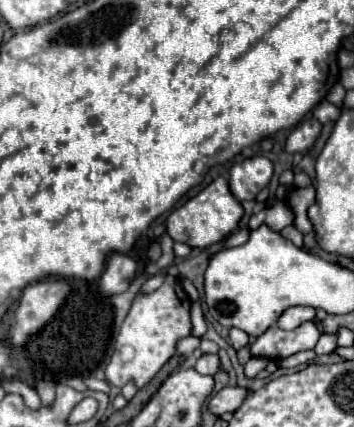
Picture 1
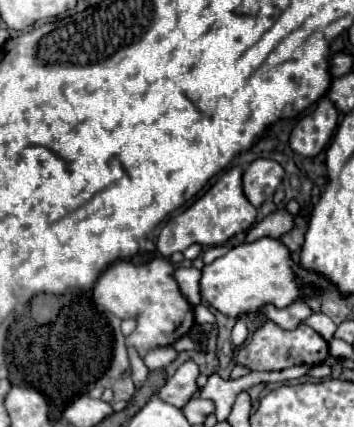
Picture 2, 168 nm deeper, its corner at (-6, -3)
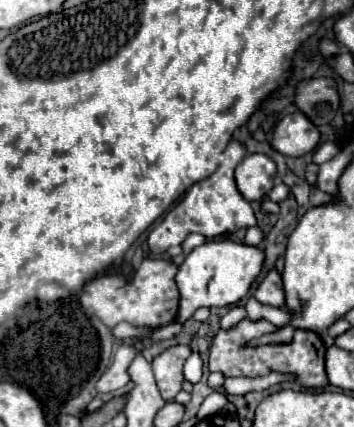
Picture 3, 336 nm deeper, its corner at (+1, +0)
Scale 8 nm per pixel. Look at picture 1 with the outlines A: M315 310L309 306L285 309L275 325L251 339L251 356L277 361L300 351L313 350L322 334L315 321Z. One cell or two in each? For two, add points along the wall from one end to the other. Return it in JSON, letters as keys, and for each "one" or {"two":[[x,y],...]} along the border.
{"A":{"two":[[314,321],[302,322],[291,329],[283,329],[274,325]]}}

